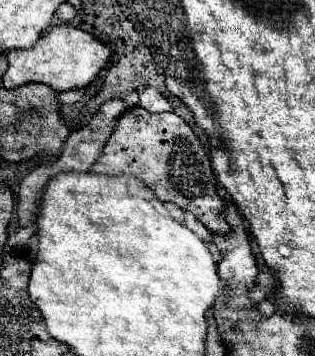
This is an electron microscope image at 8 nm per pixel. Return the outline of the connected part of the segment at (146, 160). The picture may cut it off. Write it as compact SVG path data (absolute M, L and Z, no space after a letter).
M144 108L126 110L108 138L102 156L90 170L110 176L134 174L142 178L160 200L174 202L182 210L192 212L210 232L224 236L230 230L224 218L226 204L218 194L208 156L192 128L174 112L152 114Z

